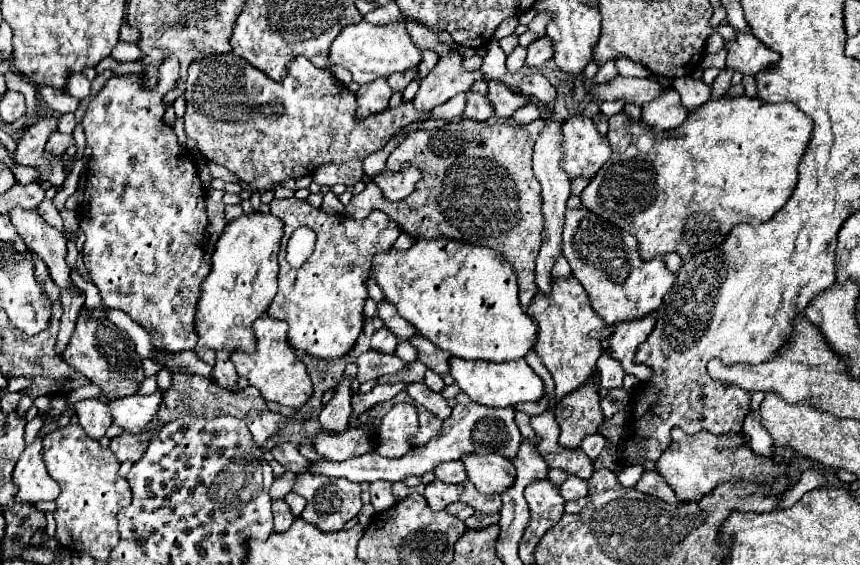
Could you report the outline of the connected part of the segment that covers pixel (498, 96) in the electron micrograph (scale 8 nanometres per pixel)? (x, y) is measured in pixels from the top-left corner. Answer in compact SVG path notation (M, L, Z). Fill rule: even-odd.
M490 81L488 83L488 99L494 105L494 111L498 117L512 117L516 109L528 105L528 97L524 95L516 95L512 93L506 85L502 85L500 81Z

